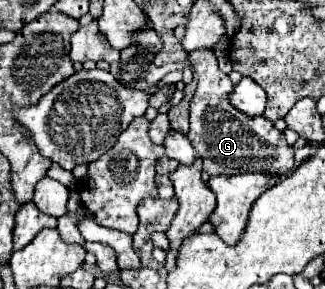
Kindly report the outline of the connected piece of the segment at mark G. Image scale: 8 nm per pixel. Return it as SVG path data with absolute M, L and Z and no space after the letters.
M202 48L190 54L190 64L198 76L198 88L190 102L190 134L188 140L192 148L200 154L204 172L214 174L240 174L240 172L272 172L286 174L294 166L294 148L288 146L284 134L274 128L270 120L264 116L248 118L248 114L240 114L230 102L228 92L232 92L230 78L220 72L216 56L212 50Z

